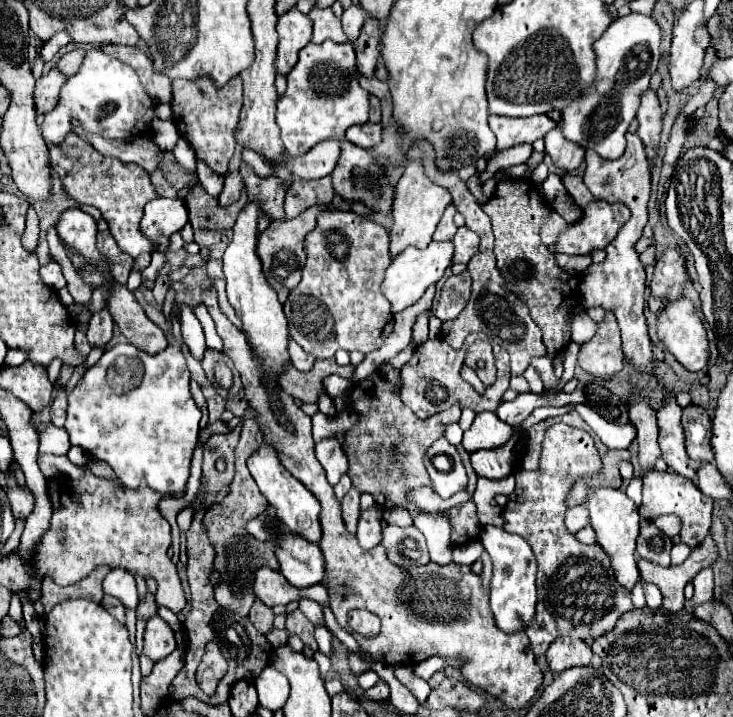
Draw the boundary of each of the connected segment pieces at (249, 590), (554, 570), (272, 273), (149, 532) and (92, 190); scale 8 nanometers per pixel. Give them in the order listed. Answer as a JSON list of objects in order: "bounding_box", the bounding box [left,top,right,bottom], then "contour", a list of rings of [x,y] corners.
[{"bounding_box":[203,420,279,616],"contour":[[[245,420],[241,426],[241,438],[239,444],[235,448],[235,478],[231,482],[231,492],[225,496],[225,500],[217,506],[213,506],[211,510],[205,512],[203,524],[207,530],[207,536],[215,548],[215,568],[221,574],[221,584],[215,588],[215,600],[239,614],[239,616],[247,616],[251,604],[255,602],[255,594],[253,594],[253,578],[255,578],[255,570],[261,566],[269,566],[269,568],[279,568],[275,554],[273,554],[273,544],[267,542],[257,542],[255,538],[251,538],[245,532],[245,522],[251,518],[257,518],[259,514],[263,514],[269,506],[269,502],[263,498],[263,494],[259,492],[253,476],[247,470],[247,458],[259,450],[263,442],[263,434],[257,428],[257,424],[253,420]]]},{"bounding_box":[503,424,631,656],"contour":[[[555,424],[547,428],[543,438],[541,468],[535,472],[513,472],[515,490],[503,510],[503,528],[525,538],[537,558],[537,622],[531,622],[525,632],[535,656],[543,656],[549,644],[559,636],[579,640],[599,638],[615,626],[621,614],[631,610],[631,594],[617,584],[607,554],[599,546],[579,544],[563,524],[569,488],[577,478],[591,478],[599,474],[599,470],[601,458],[593,438],[567,424]]]},{"bounding_box":[257,206,323,290],"contour":[[[313,206],[313,208],[305,210],[303,214],[299,214],[299,216],[293,218],[293,220],[271,222],[269,228],[265,228],[265,230],[259,234],[259,240],[257,240],[257,256],[259,256],[259,260],[261,260],[263,274],[265,274],[267,278],[275,278],[277,282],[281,282],[283,286],[287,286],[289,290],[293,290],[295,284],[301,282],[301,270],[303,270],[305,258],[307,258],[303,238],[305,238],[307,232],[311,232],[311,230],[317,226],[317,214],[319,214],[321,210],[323,210],[321,206]]]},{"bounding_box":[31,468,187,613],"contour":[[[85,468],[87,474],[83,474],[81,480],[73,478],[51,478],[47,480],[47,494],[53,506],[53,516],[49,530],[41,536],[35,554],[31,558],[31,574],[37,582],[41,582],[45,576],[53,578],[59,586],[69,586],[91,574],[97,566],[111,566],[111,568],[123,568],[133,576],[141,578],[155,578],[157,580],[157,594],[155,602],[157,606],[165,606],[174,613],[181,612],[187,605],[187,599],[183,592],[181,581],[175,564],[167,556],[171,546],[171,527],[169,522],[161,516],[157,504],[163,498],[163,494],[155,494],[149,486],[139,486],[139,490],[125,488],[123,484],[117,484],[107,478],[95,476],[89,468]]]},{"bounding_box":[49,134,159,258],"contour":[[[73,134],[67,136],[63,146],[49,144],[49,156],[51,166],[61,178],[67,194],[81,204],[89,204],[101,210],[103,220],[109,224],[109,230],[123,252],[133,258],[137,258],[141,252],[153,252],[153,244],[139,232],[139,220],[143,216],[143,206],[159,194],[155,192],[149,174],[141,166],[103,156]]]}]

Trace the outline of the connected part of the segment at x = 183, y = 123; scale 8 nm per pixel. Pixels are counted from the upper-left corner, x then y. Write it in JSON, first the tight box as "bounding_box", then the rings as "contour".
{"bounding_box":[173,76,241,176],"contour":[[[239,76],[231,78],[221,90],[213,86],[209,78],[199,80],[173,80],[173,122],[179,134],[191,144],[195,158],[205,162],[213,172],[225,176],[229,168],[229,160],[235,150],[235,126],[241,110],[241,80]]]}

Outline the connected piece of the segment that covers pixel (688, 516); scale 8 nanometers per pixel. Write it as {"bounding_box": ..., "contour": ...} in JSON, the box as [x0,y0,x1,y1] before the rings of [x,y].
{"bounding_box":[639,470,713,548],"contour":[[[649,470],[643,474],[643,504],[639,508],[639,514],[647,520],[663,516],[663,514],[679,516],[681,518],[681,542],[685,542],[689,548],[699,546],[703,538],[709,534],[711,510],[713,510],[713,498],[705,496],[691,480],[679,474],[669,474],[661,470]]]}

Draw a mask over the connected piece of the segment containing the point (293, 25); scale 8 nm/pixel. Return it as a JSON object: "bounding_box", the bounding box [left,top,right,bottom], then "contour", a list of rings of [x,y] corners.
{"bounding_box":[275,8,311,76],"contour":[[[297,8],[283,14],[277,22],[277,34],[279,34],[279,50],[275,58],[275,72],[281,76],[287,76],[295,62],[299,50],[311,40],[311,20],[301,14]]]}

